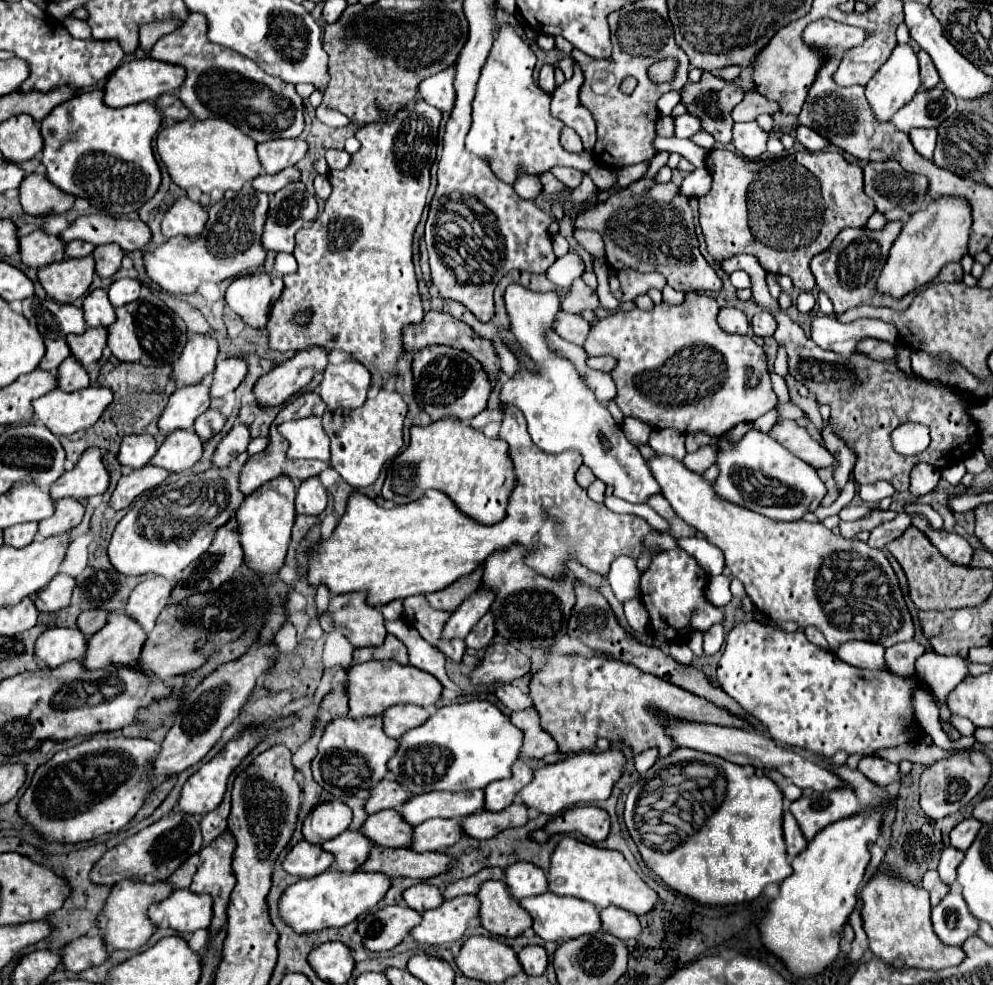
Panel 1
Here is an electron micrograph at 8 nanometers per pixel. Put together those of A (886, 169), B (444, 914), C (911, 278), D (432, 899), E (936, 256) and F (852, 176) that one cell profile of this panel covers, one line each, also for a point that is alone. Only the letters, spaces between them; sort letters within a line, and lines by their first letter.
A
B
C E
D
F

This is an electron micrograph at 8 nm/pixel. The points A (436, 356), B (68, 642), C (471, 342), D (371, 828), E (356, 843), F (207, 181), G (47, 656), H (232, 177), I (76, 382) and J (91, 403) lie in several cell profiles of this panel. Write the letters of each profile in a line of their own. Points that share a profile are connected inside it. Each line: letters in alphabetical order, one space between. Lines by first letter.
A
B G
C
D
E
F H
I
J

